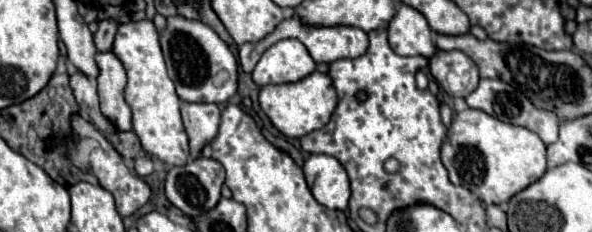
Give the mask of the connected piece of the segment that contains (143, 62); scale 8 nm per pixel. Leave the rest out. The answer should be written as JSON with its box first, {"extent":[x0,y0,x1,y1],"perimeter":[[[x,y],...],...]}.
{"extent":[113,19,189,165],"perimeter":[[[143,19],[119,25],[113,53],[123,61],[127,69],[125,101],[133,111],[133,131],[137,133],[143,149],[169,165],[185,165],[189,157],[189,139],[179,115],[181,99],[177,97],[175,85],[167,75],[159,47],[159,33],[153,21]]]}

